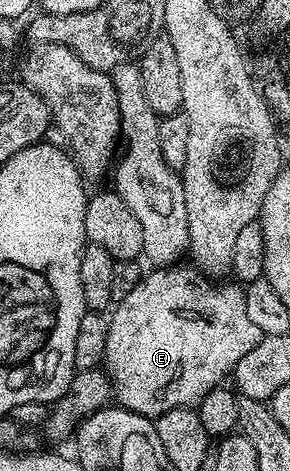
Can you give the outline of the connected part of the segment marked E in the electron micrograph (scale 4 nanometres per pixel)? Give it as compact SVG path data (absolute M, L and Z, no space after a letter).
M175 264L172 266L164 266L154 268L143 273L140 284L136 284L136 288L132 288L132 292L128 292L128 296L117 299L116 305L113 307L114 315L109 315L108 321L108 348L106 349L106 360L104 369L110 375L113 386L112 394L116 399L117 405L123 410L131 410L137 414L143 414L145 418L157 420L164 412L168 412L172 408L180 408L181 406L193 407L205 396L212 387L219 385L223 381L222 378L233 371L234 366L240 360L244 360L246 351L252 349L254 344L263 338L260 328L256 328L252 324L251 318L248 316L248 310L244 308L245 289L241 285L234 286L213 286L209 277L203 276L201 273L193 272L190 274L191 267L186 264Z

